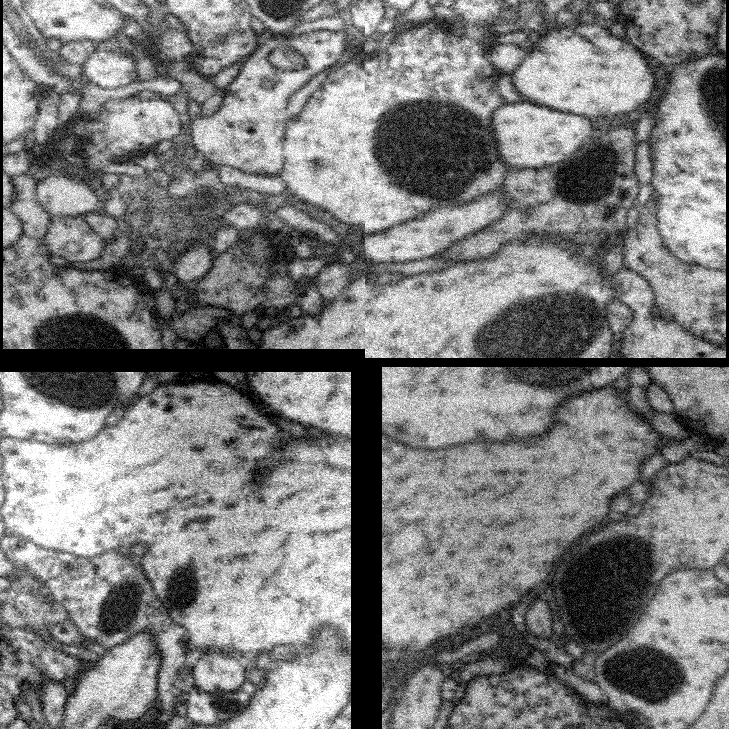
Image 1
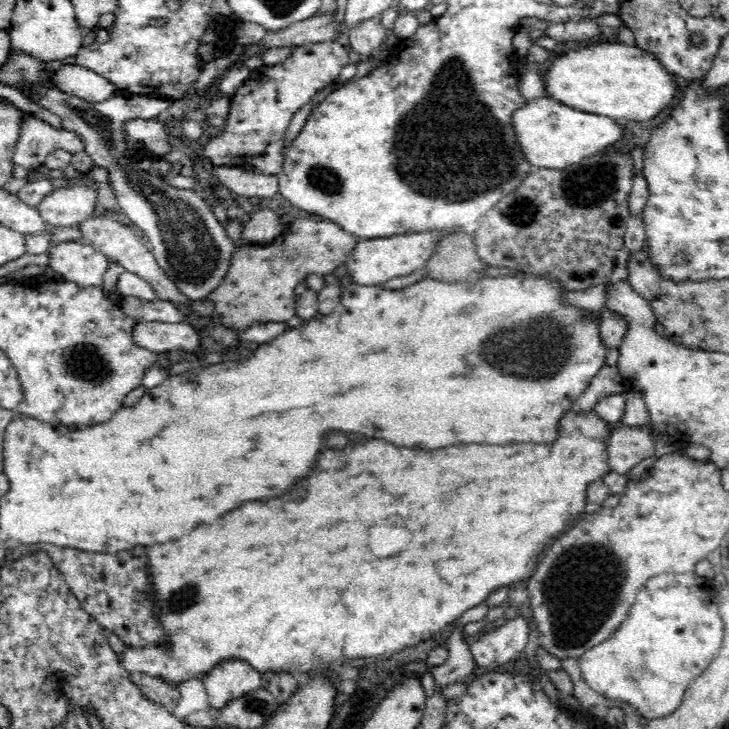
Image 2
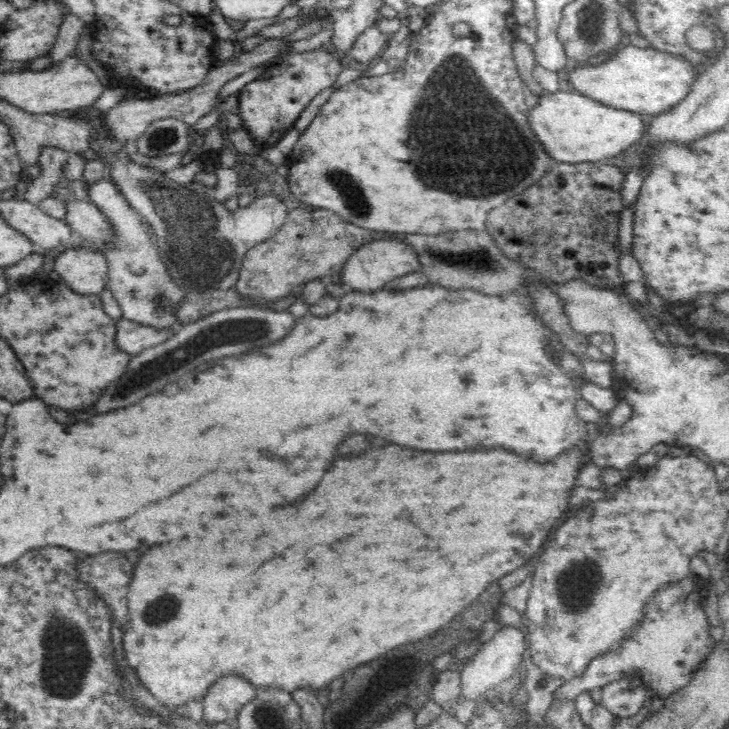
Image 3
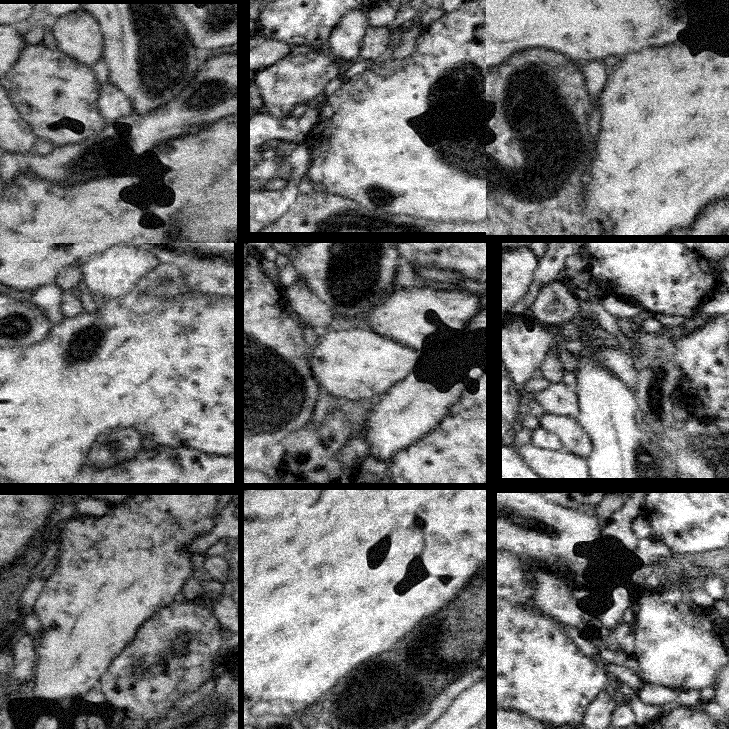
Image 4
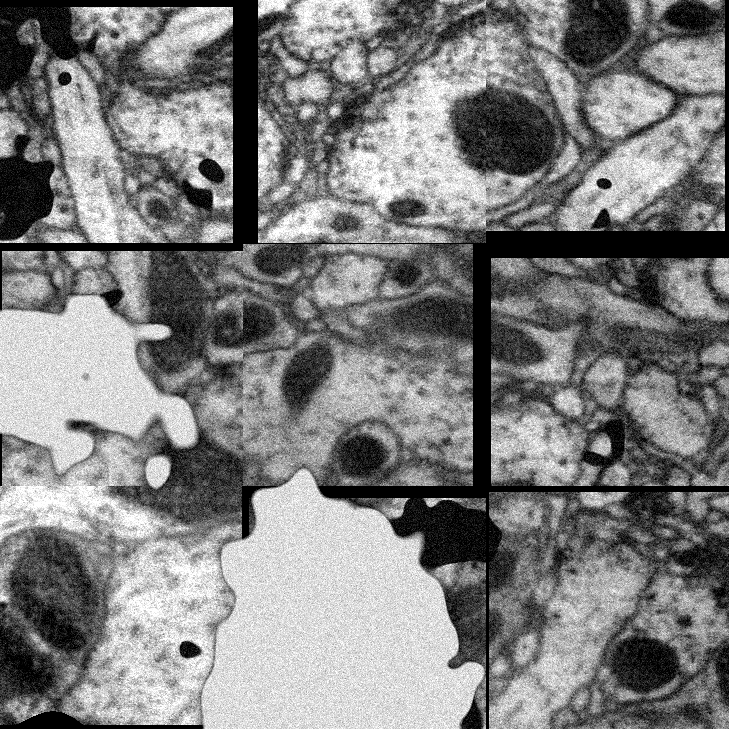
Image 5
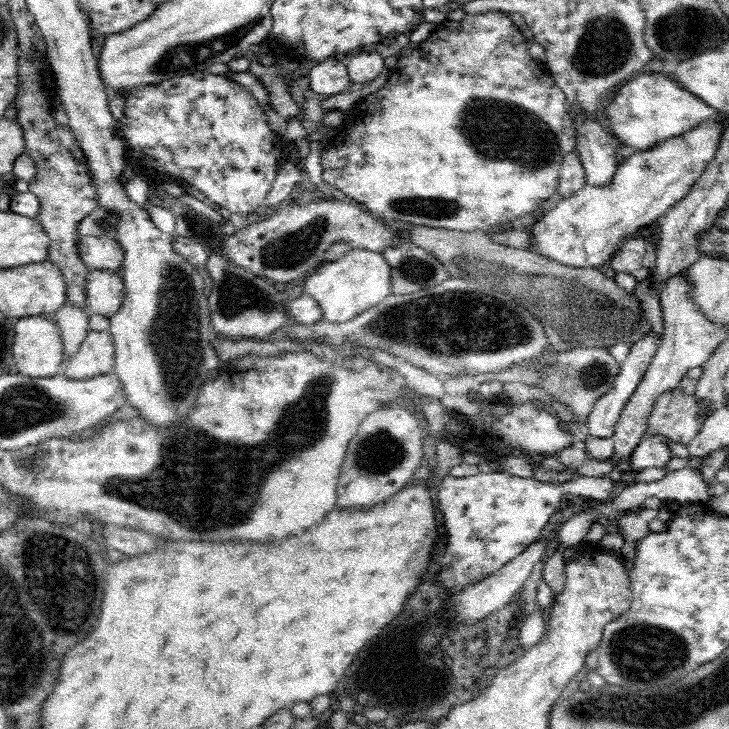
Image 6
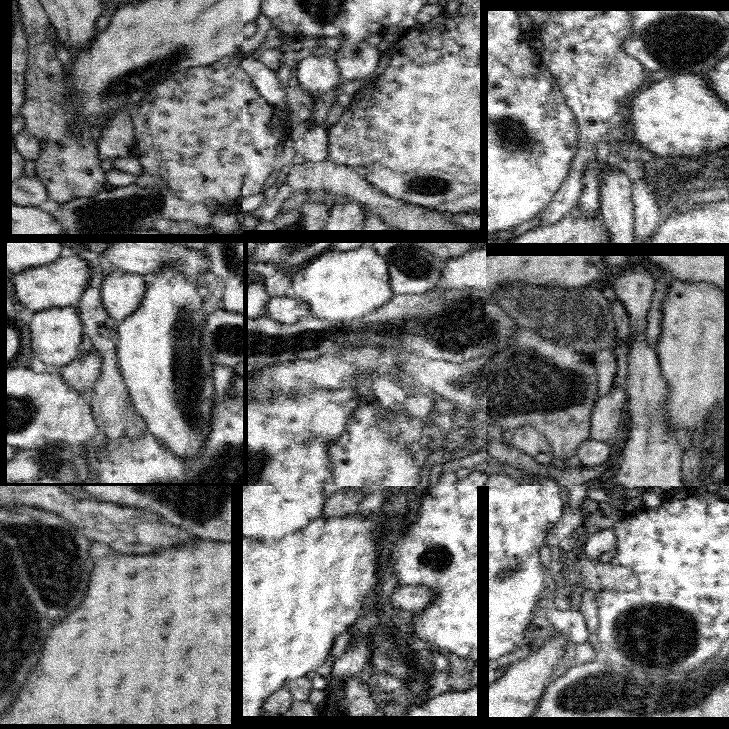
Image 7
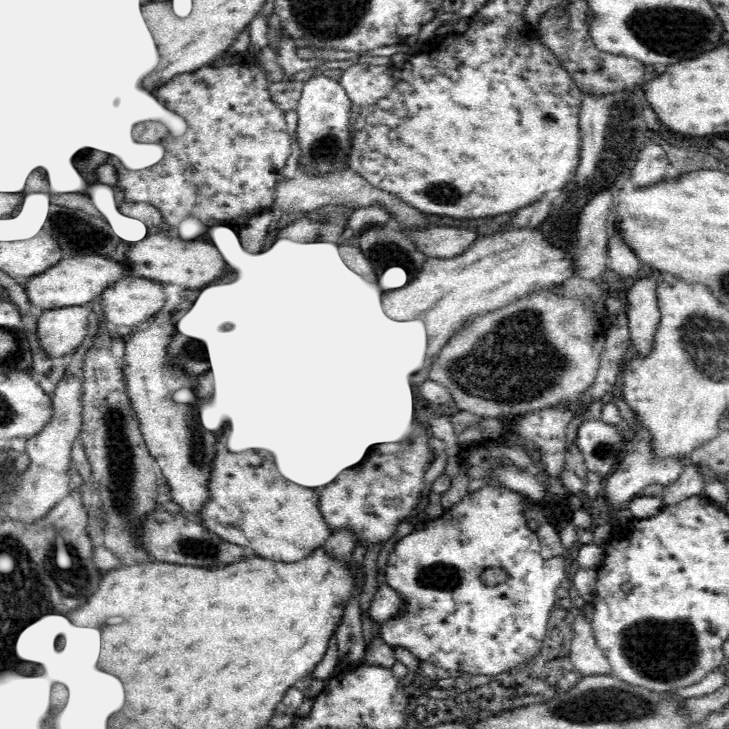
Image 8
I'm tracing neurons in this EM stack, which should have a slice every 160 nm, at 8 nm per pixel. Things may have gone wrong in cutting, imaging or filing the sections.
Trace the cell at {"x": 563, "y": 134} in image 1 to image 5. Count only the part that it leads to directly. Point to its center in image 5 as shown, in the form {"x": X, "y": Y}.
{"x": 617, "y": 106}

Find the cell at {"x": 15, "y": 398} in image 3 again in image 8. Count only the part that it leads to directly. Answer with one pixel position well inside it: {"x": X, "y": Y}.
{"x": 61, "y": 331}

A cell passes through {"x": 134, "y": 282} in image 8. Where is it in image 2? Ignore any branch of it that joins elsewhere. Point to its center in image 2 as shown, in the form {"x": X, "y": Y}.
{"x": 85, "y": 265}

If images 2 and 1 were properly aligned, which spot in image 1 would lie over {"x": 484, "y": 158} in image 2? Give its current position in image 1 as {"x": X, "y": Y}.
{"x": 481, "y": 151}

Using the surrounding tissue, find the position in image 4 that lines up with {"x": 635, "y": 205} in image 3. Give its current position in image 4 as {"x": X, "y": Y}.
{"x": 392, "y": 445}

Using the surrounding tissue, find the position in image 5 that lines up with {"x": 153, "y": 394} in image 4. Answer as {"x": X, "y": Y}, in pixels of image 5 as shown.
{"x": 392, "y": 398}

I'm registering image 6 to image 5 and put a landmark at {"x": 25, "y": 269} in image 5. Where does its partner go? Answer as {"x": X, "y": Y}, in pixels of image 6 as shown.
{"x": 23, "y": 262}

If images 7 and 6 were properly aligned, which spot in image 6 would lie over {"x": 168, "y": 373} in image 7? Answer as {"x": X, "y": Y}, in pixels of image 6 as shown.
{"x": 162, "y": 376}

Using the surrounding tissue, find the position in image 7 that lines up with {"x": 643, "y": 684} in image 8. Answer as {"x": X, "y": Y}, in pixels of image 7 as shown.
{"x": 646, "y": 671}

